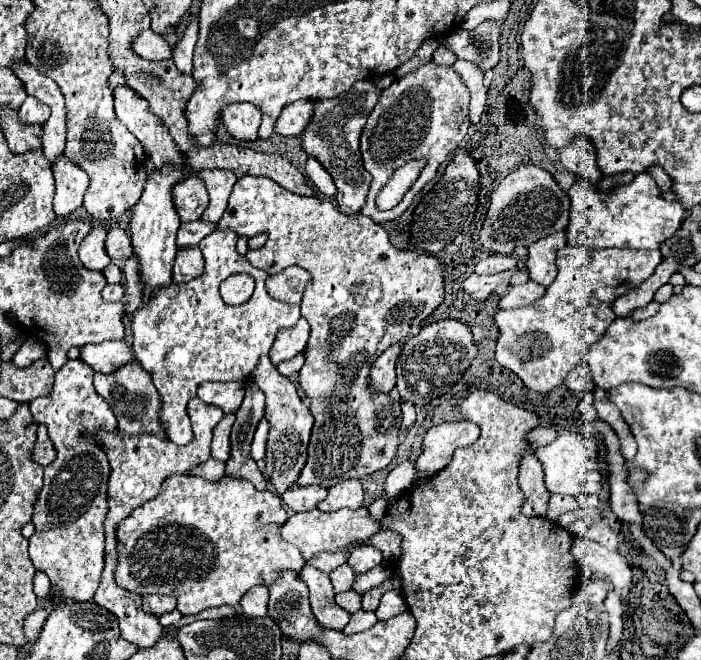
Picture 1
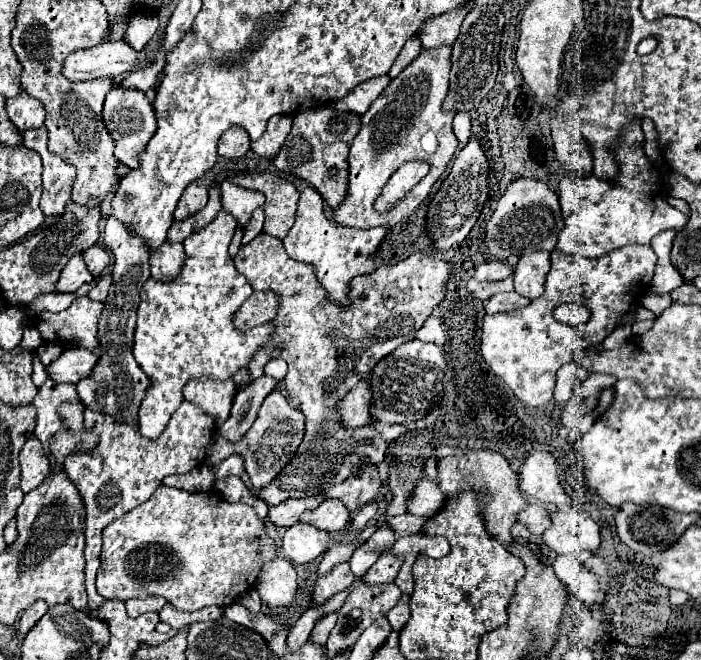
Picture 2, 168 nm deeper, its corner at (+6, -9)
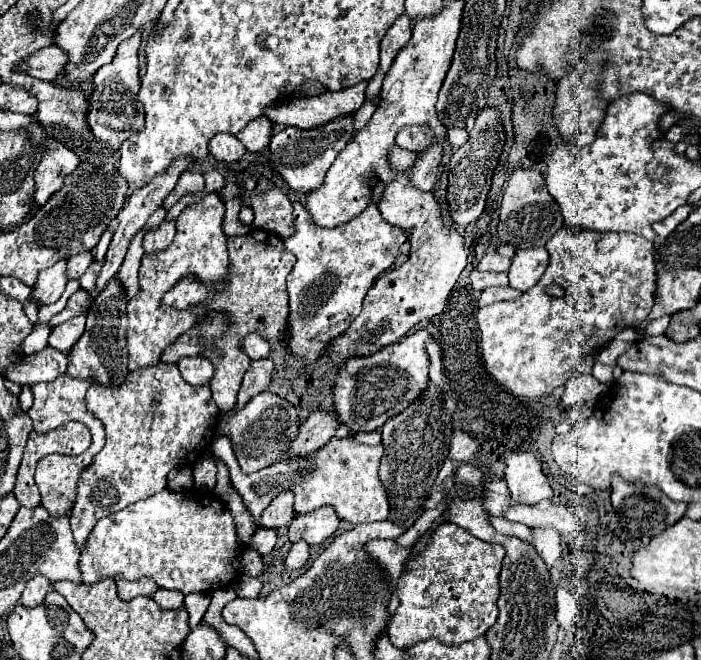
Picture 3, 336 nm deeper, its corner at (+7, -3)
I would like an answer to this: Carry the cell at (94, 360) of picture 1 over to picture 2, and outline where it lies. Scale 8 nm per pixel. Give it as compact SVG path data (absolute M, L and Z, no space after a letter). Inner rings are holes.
M66 348L62 356L48 366L48 376L58 382L80 382L82 378L90 376L98 364L98 354L84 350L84 348Z

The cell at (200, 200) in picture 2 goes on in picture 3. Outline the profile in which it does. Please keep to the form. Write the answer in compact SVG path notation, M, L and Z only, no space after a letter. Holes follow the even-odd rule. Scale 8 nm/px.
M185 170L177 182L177 186L173 188L173 192L163 200L163 206L169 210L181 196L189 194L189 192L199 192L201 188L205 188L205 180L201 172L195 170Z

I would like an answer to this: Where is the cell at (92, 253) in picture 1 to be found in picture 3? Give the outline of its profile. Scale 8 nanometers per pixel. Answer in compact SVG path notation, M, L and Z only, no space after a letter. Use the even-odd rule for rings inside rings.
M67 260L63 262L57 262L53 264L51 268L45 268L41 270L35 286L33 286L33 292L31 296L27 298L29 302L39 302L39 304L53 304L59 300L59 296L63 294L65 290L65 284L67 284L67 276L65 276L65 266L67 266Z

